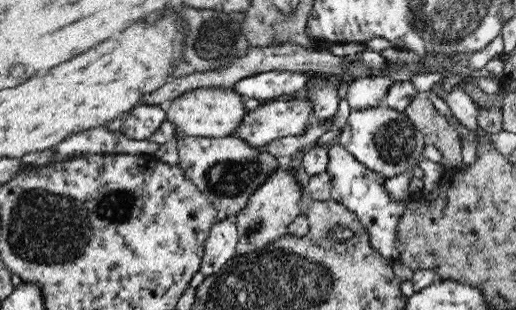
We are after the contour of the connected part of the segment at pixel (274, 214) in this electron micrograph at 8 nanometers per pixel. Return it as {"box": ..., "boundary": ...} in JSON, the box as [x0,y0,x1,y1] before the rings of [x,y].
{"box":[236,166,301,255],"boundary":[[[280,166],[260,183],[260,187],[248,199],[248,203],[236,214],[238,235],[237,253],[244,255],[258,251],[276,239],[287,235],[288,226],[301,214],[301,185],[296,172],[290,166],[286,171]]]}

